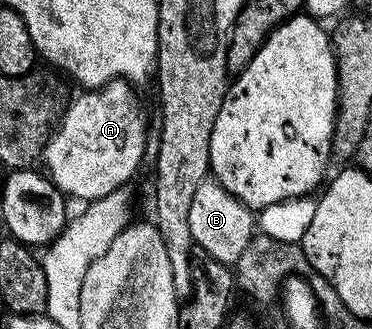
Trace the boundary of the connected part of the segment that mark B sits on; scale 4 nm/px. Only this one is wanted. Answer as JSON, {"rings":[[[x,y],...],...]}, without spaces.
{"rings":[[[209,177],[202,181],[202,185],[198,185],[198,190],[194,193],[194,201],[190,205],[190,237],[193,244],[206,249],[206,253],[210,253],[210,257],[215,257],[217,261],[229,265],[236,264],[238,257],[242,257],[246,245],[250,245],[257,227],[258,223],[254,218],[253,208],[247,207],[241,199],[229,193],[217,179]]]}

